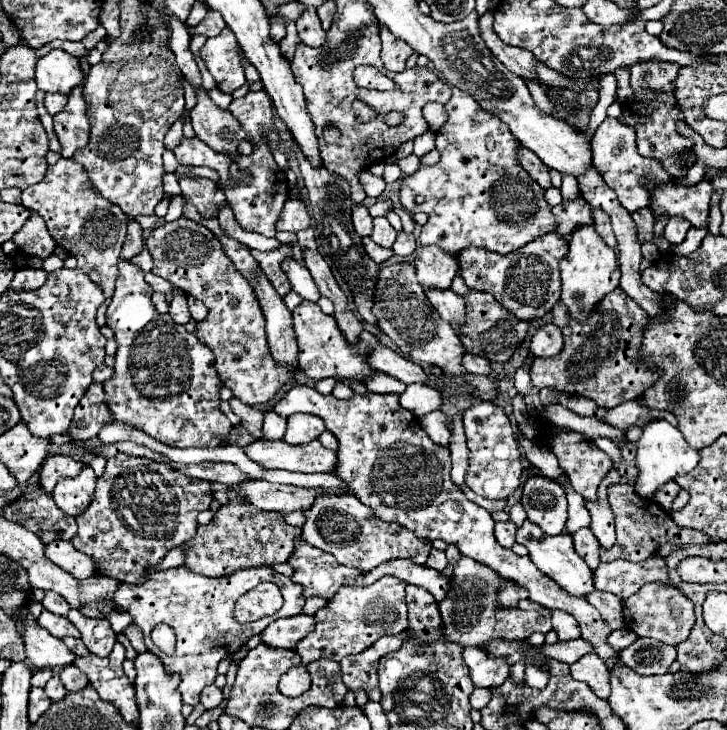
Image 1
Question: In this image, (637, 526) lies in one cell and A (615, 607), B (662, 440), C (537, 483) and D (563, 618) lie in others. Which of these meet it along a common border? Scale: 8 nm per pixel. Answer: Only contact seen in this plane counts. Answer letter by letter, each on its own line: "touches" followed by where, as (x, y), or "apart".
A: apart
B: touches (634, 477)
C: apart
D: apart

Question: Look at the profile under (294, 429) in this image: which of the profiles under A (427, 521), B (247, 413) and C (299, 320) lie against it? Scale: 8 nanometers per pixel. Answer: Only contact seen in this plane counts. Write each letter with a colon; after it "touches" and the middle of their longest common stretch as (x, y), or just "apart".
A: touches (310, 413)
B: apart
C: apart

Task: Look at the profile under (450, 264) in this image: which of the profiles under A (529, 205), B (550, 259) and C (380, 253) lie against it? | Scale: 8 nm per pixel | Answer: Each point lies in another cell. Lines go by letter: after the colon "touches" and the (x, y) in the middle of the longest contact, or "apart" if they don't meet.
A: touches (441, 248)
B: touches (457, 264)
C: apart

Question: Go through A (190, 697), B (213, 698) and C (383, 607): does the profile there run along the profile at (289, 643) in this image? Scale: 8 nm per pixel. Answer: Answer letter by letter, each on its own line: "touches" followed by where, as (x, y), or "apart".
A: touches (279, 619)
B: apart
C: touches (309, 633)

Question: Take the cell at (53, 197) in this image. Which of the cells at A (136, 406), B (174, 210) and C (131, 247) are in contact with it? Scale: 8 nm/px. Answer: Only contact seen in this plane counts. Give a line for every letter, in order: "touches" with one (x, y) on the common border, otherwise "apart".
A: touches (116, 278)
B: apart
C: touches (124, 239)

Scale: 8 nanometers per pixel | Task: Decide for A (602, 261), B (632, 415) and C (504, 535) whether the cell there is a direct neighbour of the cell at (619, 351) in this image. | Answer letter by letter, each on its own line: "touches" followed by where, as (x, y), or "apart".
A: touches (592, 314)
B: touches (621, 403)
C: apart

